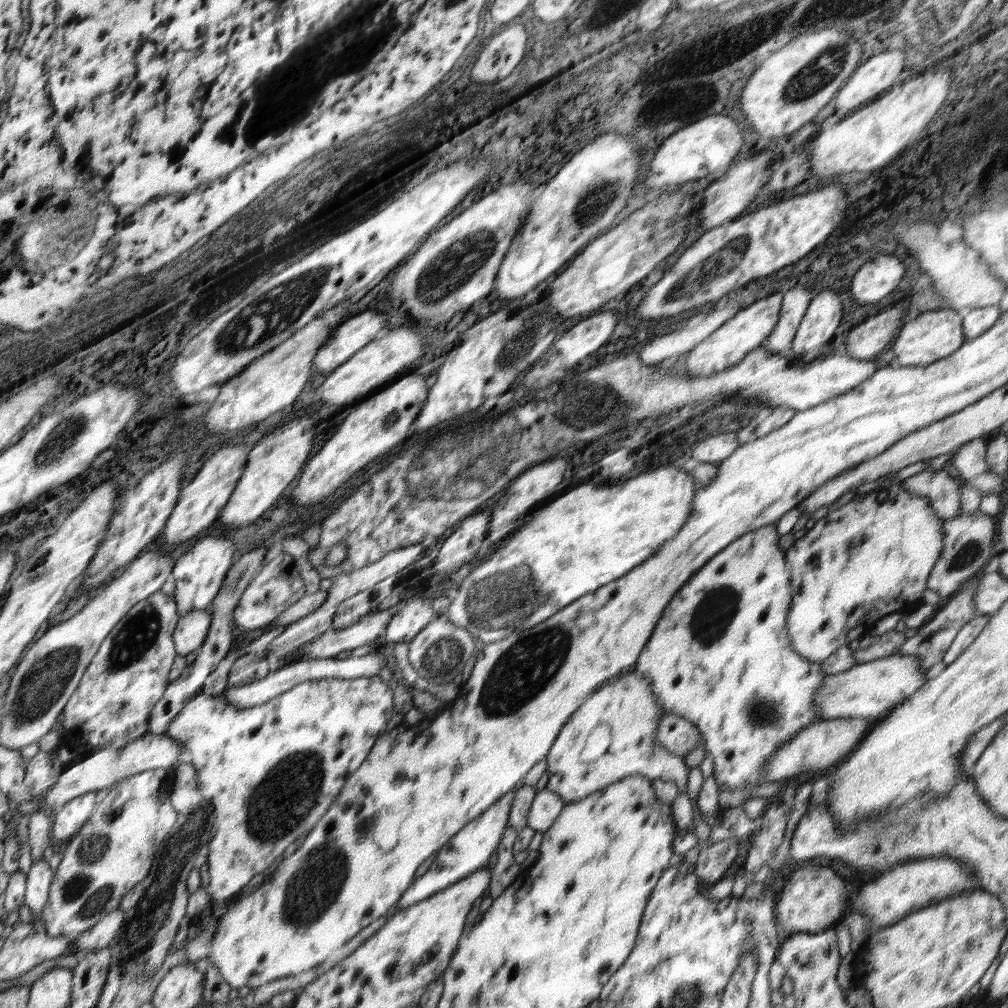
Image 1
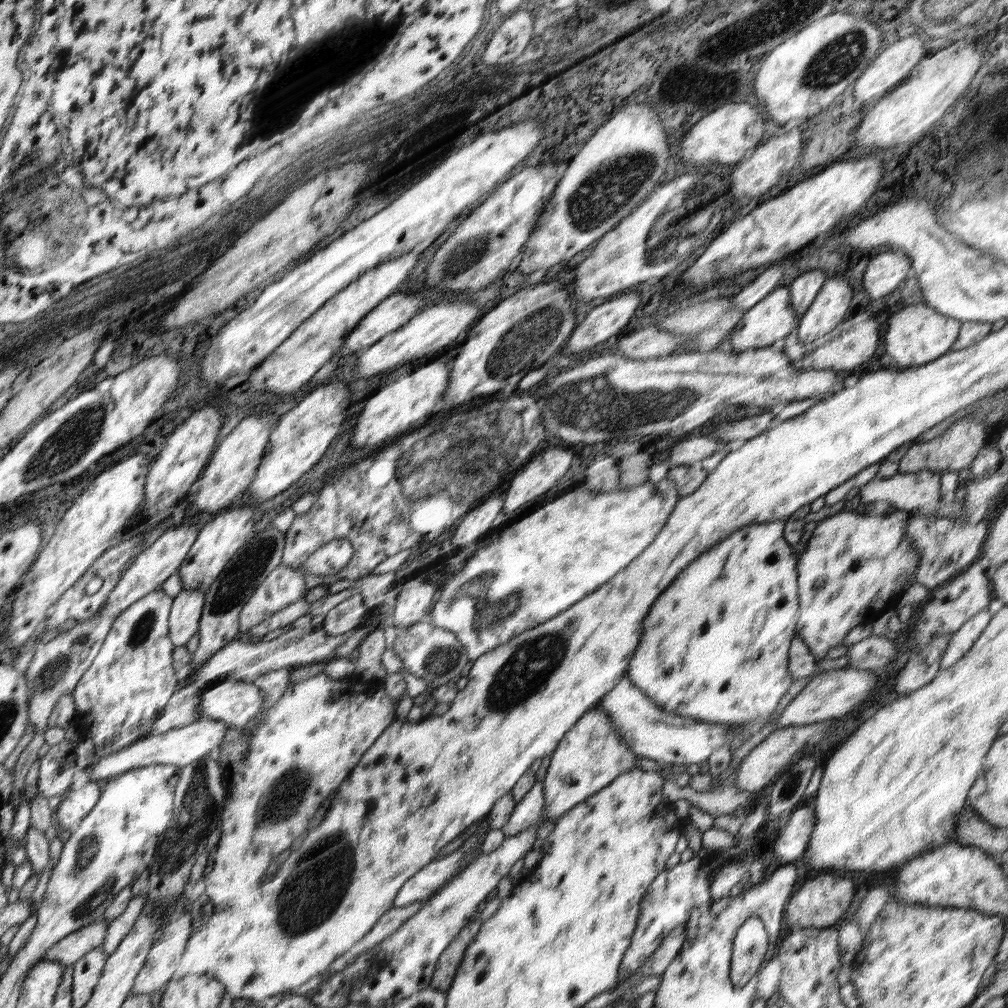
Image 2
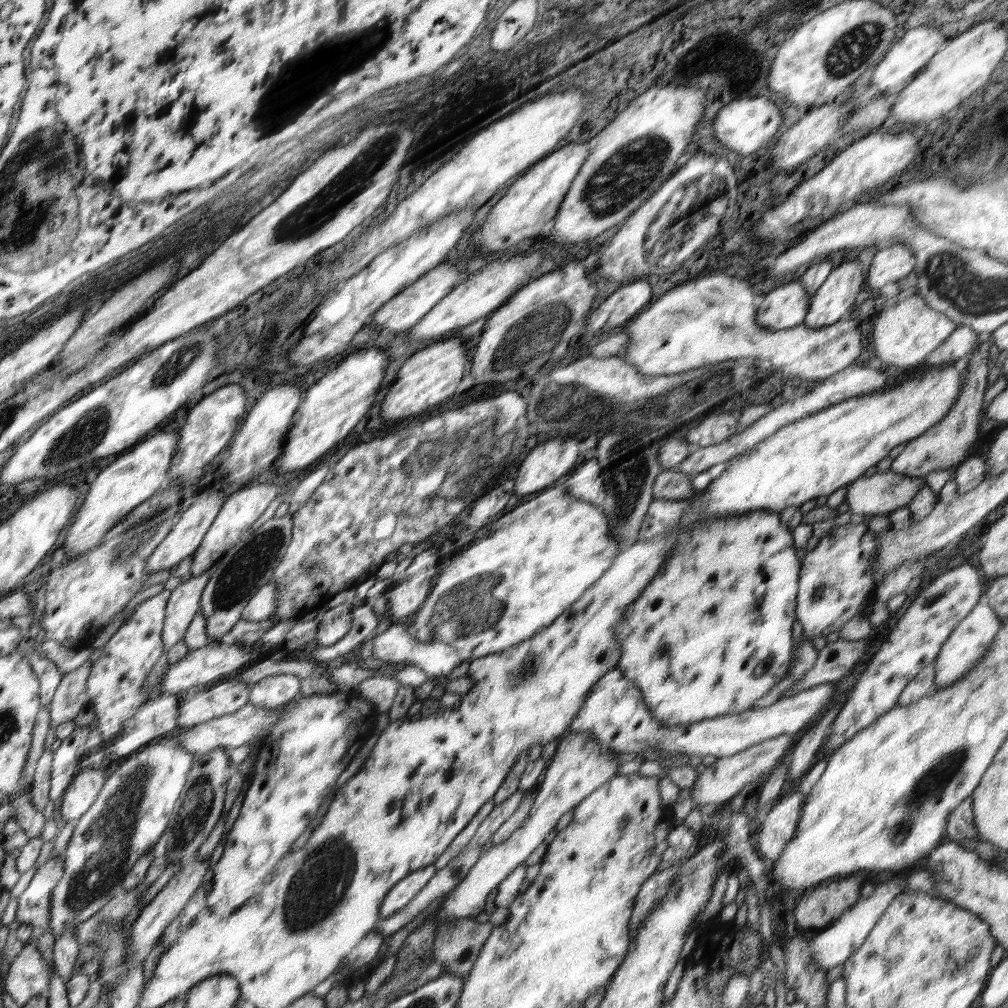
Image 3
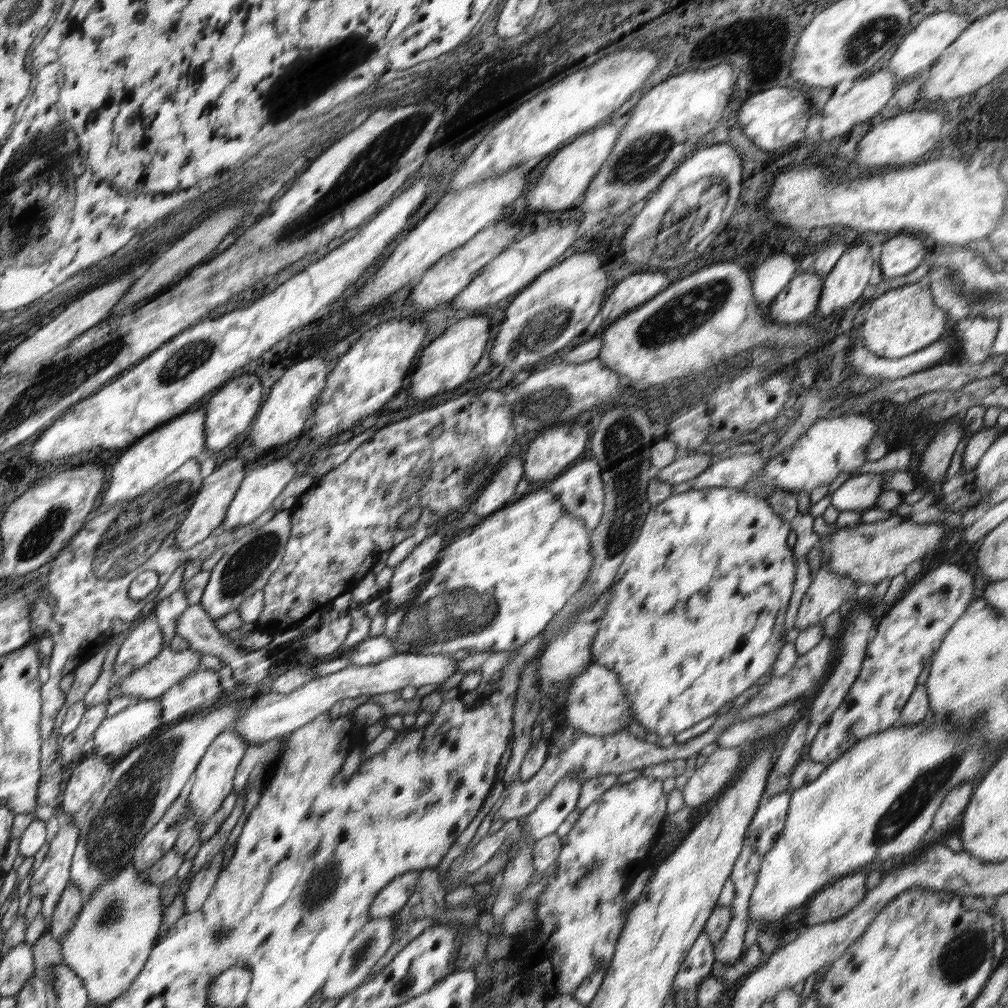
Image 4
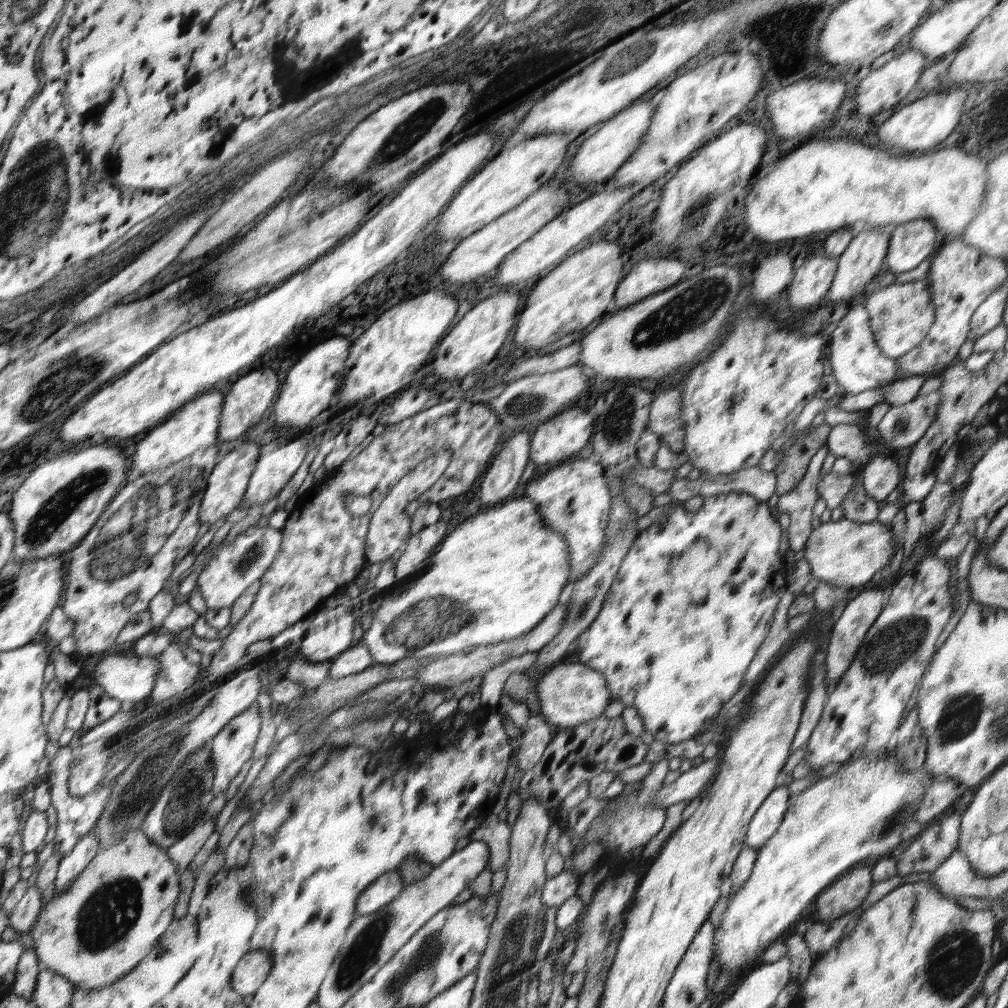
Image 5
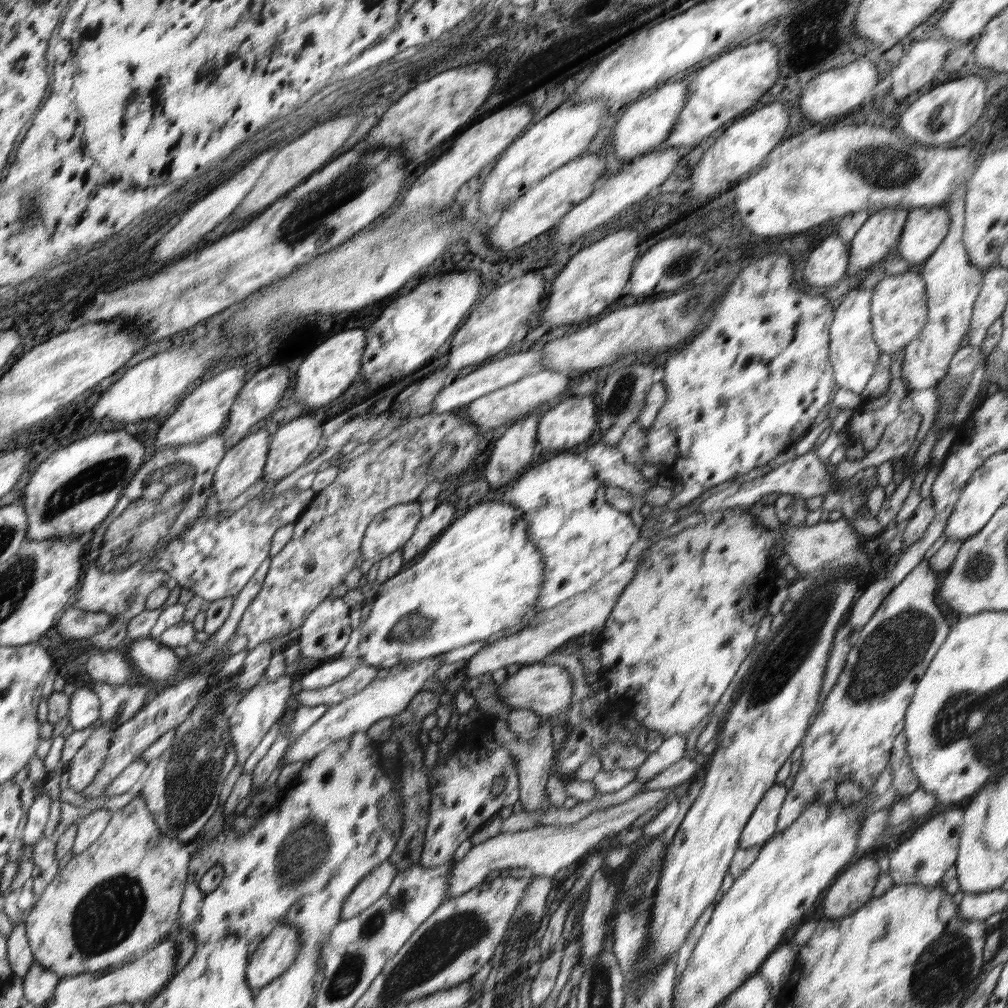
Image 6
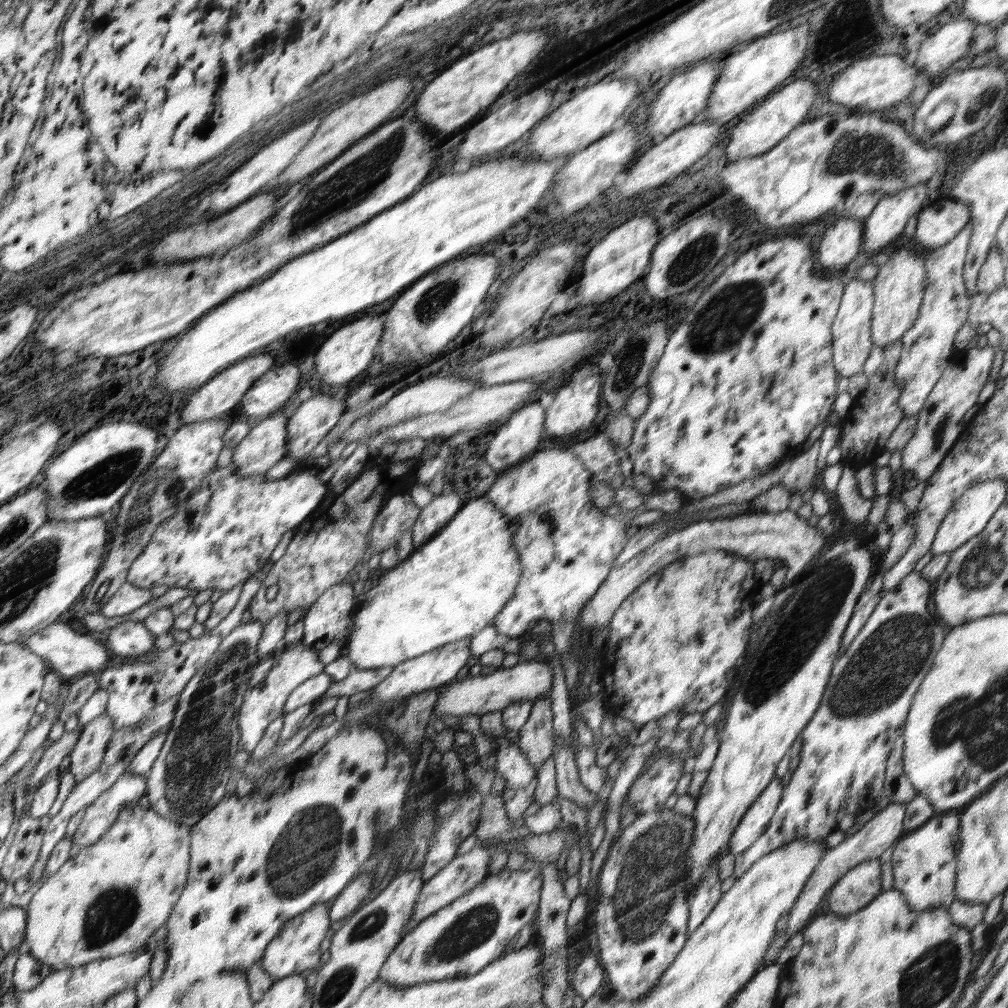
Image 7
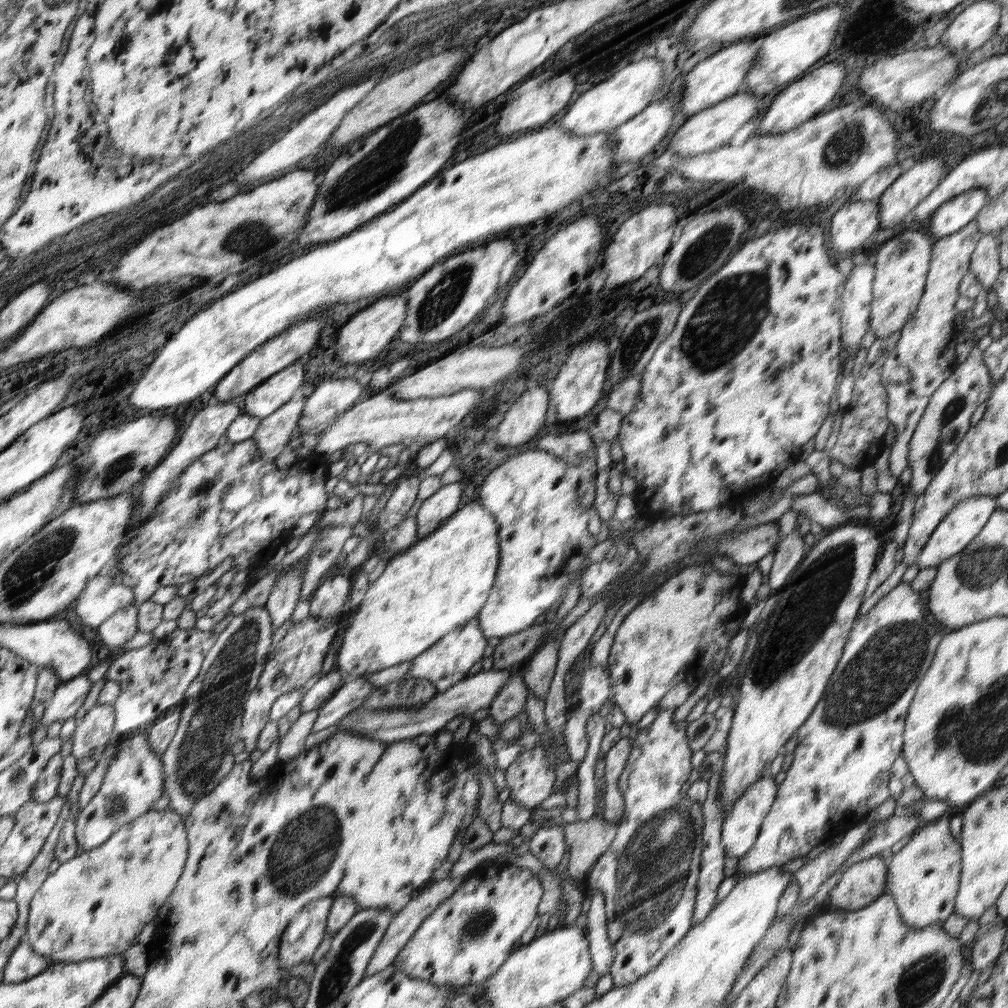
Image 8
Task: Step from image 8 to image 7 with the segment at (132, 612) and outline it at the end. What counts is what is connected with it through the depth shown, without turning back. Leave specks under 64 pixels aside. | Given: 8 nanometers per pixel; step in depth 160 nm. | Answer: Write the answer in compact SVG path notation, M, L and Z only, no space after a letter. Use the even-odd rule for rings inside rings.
M120 623L118 627L108 630L106 646L113 653L132 660L155 650L154 635L142 623Z

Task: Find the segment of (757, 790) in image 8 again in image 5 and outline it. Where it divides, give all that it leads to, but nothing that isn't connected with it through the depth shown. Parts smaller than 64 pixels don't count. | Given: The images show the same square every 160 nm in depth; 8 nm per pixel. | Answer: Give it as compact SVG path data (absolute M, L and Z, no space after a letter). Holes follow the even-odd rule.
M780 782L751 818L743 842L746 848L759 850L768 842L780 826L784 813L788 810L790 798L788 786Z

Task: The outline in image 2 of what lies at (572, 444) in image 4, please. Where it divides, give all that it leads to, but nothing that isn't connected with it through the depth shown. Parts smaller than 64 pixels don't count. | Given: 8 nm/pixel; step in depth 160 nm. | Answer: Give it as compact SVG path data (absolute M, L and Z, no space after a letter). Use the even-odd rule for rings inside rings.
M548 448L523 465L510 482L510 490L504 498L503 511L506 517L517 515L532 504L534 498L556 486L558 480L568 472L572 456L574 452L570 450Z

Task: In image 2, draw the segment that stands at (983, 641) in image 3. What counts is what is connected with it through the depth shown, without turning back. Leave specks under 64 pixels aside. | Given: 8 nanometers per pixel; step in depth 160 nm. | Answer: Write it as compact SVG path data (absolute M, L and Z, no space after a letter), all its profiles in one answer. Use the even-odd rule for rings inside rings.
M988 607L982 610L982 612L976 614L973 618L970 618L964 625L951 636L948 644L946 645L942 660L940 660L940 670L948 670L959 662L964 654L967 654L970 647L974 644L980 634L983 634L986 626L992 619Z

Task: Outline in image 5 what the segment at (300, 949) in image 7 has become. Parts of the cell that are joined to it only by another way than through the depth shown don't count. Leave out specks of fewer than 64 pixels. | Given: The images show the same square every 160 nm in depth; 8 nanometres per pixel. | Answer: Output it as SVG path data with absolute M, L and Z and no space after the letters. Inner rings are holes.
M265 950L246 953L235 966L231 987L236 994L252 996L271 972L271 956Z

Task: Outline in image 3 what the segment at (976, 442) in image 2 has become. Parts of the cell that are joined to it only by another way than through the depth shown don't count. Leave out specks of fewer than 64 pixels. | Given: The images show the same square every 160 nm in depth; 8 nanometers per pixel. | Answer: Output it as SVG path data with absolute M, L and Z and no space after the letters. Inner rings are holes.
M979 333L979 342L963 359L966 360L969 371L963 390L952 410L949 410L949 413L942 420L932 426L932 429L926 430L924 434L908 442L900 455L892 461L890 468L892 472L908 477L924 477L935 470L956 469L968 456L968 450L980 438L978 427L984 412L982 408L983 396L988 389L988 350L993 345L990 336L991 333Z

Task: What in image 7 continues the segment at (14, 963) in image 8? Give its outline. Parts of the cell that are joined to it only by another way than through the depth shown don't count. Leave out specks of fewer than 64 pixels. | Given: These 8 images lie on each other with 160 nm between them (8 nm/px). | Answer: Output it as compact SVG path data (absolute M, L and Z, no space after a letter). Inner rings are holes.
M22 954L17 958L13 970L12 982L17 990L32 990L38 986L52 971L47 963L34 958L30 954Z

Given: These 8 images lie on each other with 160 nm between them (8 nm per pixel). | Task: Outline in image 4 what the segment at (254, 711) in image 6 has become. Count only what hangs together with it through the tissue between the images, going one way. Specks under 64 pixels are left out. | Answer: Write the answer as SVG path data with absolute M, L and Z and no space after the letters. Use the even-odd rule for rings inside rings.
M228 729L223 733L220 733L219 737L212 742L211 747L207 749L207 752L203 754L203 758L199 762L199 766L195 770L194 776L191 778L191 789L187 796L187 804L189 804L189 808L191 808L191 818L194 824L198 824L198 826L205 825L209 816L214 814L220 808L220 805L224 800L226 800L226 797L233 792L233 780L236 769L238 768L240 760L242 760L244 751L248 747L248 743L246 743L238 733L234 733L234 731Z

